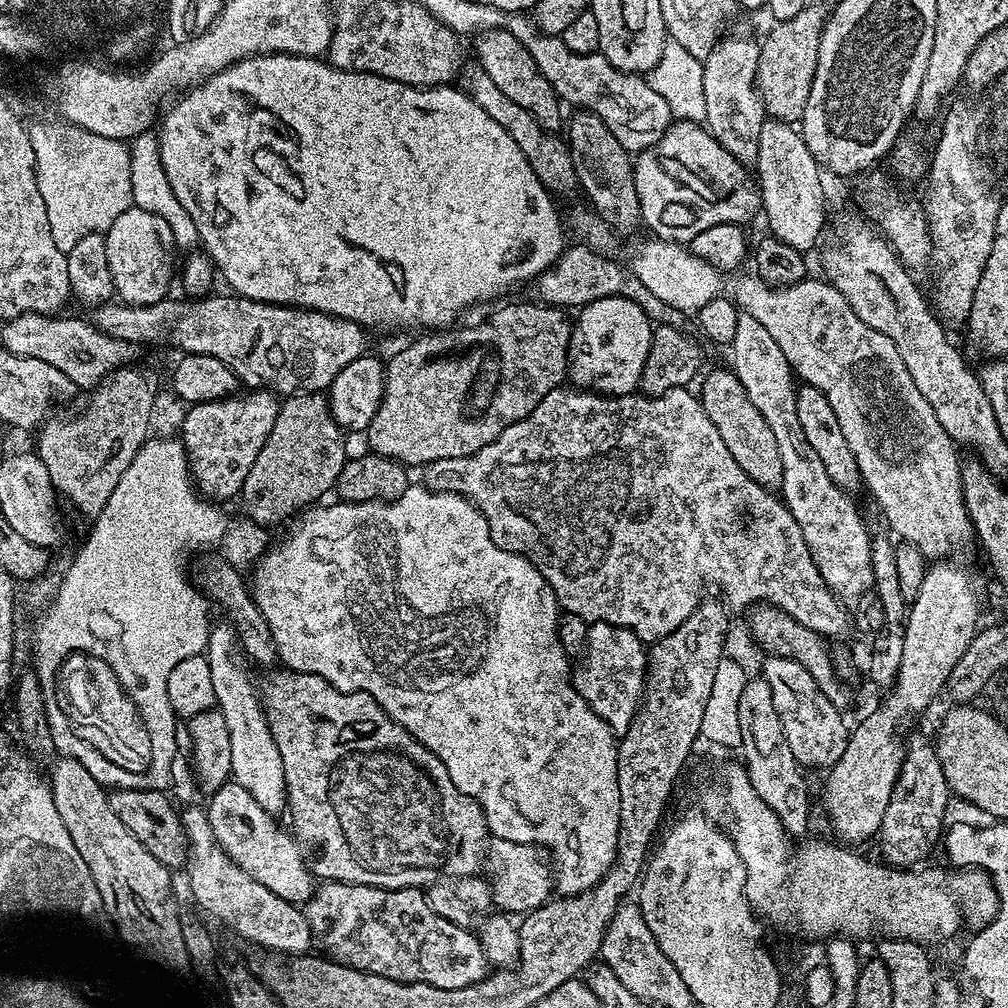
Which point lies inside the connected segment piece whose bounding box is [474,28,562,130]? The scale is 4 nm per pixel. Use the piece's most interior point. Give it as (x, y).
(510, 65)

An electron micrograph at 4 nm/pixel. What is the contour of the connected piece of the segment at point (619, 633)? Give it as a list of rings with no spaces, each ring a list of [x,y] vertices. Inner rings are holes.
[[[598,620],[587,625],[588,653],[580,665],[572,668],[572,684],[588,704],[608,723],[612,731],[623,734],[636,717],[636,709],[644,699],[644,682],[648,679],[645,641],[631,628],[620,628]]]

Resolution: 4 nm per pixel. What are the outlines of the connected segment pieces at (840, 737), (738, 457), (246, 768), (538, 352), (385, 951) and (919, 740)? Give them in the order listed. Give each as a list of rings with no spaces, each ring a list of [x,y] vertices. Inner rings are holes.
[[[769,655],[764,664],[762,678],[770,686],[770,694],[774,698],[774,710],[782,722],[782,730],[786,734],[786,742],[790,742],[790,750],[801,766],[809,764],[812,768],[827,770],[842,758],[842,750],[846,750],[849,725],[844,725],[841,709],[836,708],[826,698],[826,694],[814,682],[812,675],[798,662],[790,658]]]
[[[727,367],[716,368],[704,380],[704,385],[698,391],[698,399],[706,410],[710,422],[718,426],[718,434],[722,434],[724,447],[734,454],[734,462],[742,466],[742,470],[767,489],[775,489],[784,474],[782,468],[783,454],[778,438],[774,438],[774,430],[766,422],[766,418],[750,402],[742,382],[736,373]],[[725,368],[725,369],[724,369]]]
[[[230,623],[211,625],[206,657],[213,678],[215,707],[224,713],[226,730],[230,730],[231,779],[246,786],[254,802],[258,802],[258,806],[262,806],[268,813],[283,813],[288,791],[282,770],[282,754],[278,754],[278,746],[274,742],[274,734],[270,732],[257,685],[252,685],[252,676],[244,665],[246,656],[237,643],[236,632]]]
[[[543,303],[536,304],[508,304],[505,308],[500,308],[489,320],[484,320],[481,324],[476,324],[473,328],[460,328],[455,330],[432,330],[427,334],[420,334],[413,344],[405,346],[401,352],[393,354],[386,360],[384,370],[384,393],[382,402],[378,406],[378,414],[374,414],[374,422],[366,430],[368,444],[373,453],[378,456],[389,456],[392,460],[398,460],[405,466],[420,464],[427,466],[433,464],[435,460],[445,460],[446,458],[462,458],[463,456],[473,456],[482,446],[494,442],[511,426],[515,420],[525,420],[529,414],[550,394],[550,390],[561,387],[568,376],[568,347],[572,337],[573,321],[567,320],[565,314],[559,307],[545,306]]]
[[[332,878],[324,883],[328,884],[317,883],[311,889],[302,909],[308,917],[309,926],[318,933],[318,944],[320,942],[329,957],[364,956],[363,967],[367,971],[379,972],[393,980],[433,984],[446,990],[468,988],[489,975],[490,956],[480,944],[475,931],[468,929],[467,932],[460,925],[462,923],[438,914],[432,904],[428,905],[419,887],[379,888],[369,884],[353,884],[343,878]]]
[[[918,734],[906,740],[904,745],[904,762],[882,818],[878,841],[883,854],[881,857],[889,867],[908,870],[917,867],[934,844],[939,843],[944,832],[948,800],[952,796],[933,741]]]

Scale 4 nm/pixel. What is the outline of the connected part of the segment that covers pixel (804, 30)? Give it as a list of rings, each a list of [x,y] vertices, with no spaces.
[[[816,2],[809,5],[790,20],[772,26],[765,40],[761,41],[756,87],[765,104],[767,115],[773,119],[795,123],[803,119],[806,102],[809,101],[810,86],[813,85],[814,70],[818,62],[818,46],[828,12]]]

